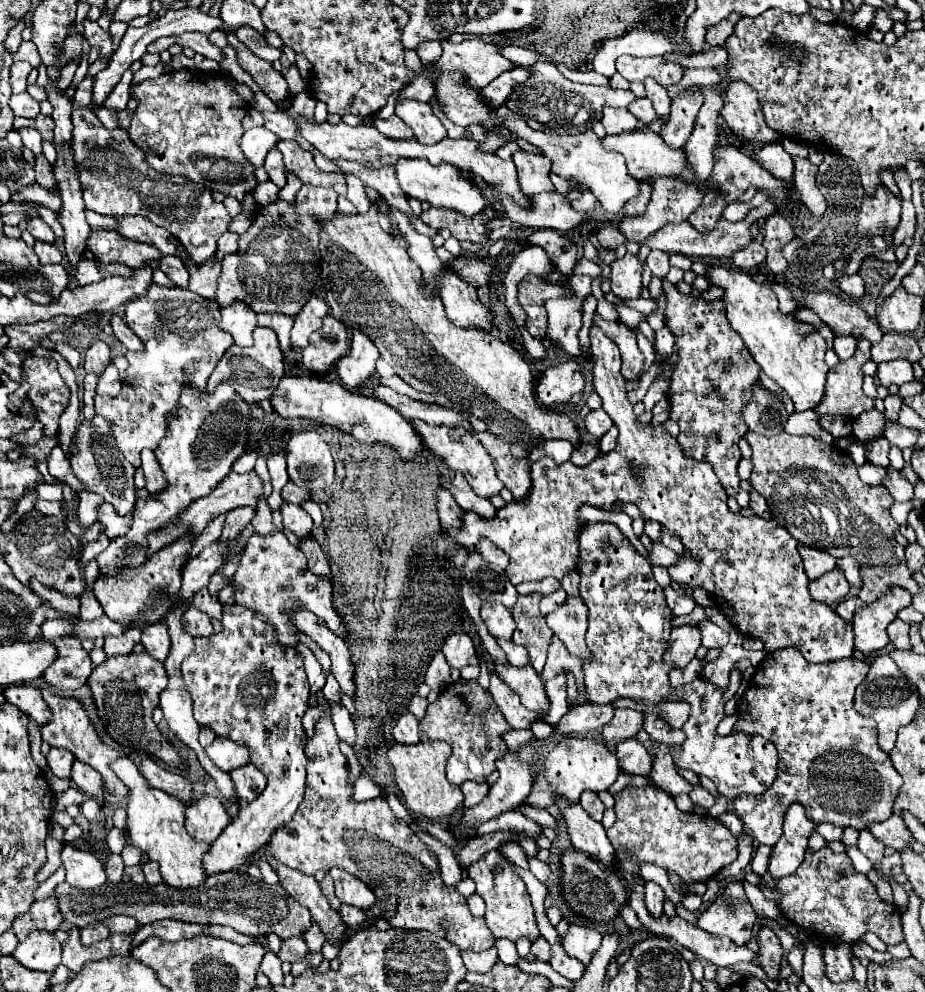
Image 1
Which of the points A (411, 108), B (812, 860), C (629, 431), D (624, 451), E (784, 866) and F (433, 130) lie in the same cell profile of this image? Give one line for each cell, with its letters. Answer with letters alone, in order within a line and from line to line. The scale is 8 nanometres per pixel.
A F
B
C D
E

